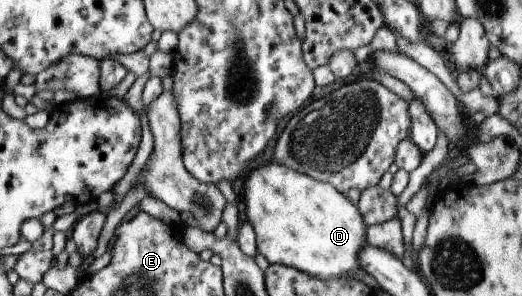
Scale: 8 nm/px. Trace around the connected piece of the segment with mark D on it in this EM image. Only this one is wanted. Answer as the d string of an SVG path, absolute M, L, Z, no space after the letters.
M271 161L267 165L262 165L252 169L245 175L243 181L243 201L244 201L244 215L247 217L248 223L252 226L255 233L255 246L257 253L260 253L269 264L282 264L285 266L292 266L297 270L303 271L308 275L314 276L321 280L330 278L352 278L353 271L360 270L357 262L357 251L366 245L365 243L365 223L362 221L361 215L358 213L357 207L350 203L345 195L338 193L332 185L328 182L319 182L312 179L309 175L294 171L289 167L280 165Z

